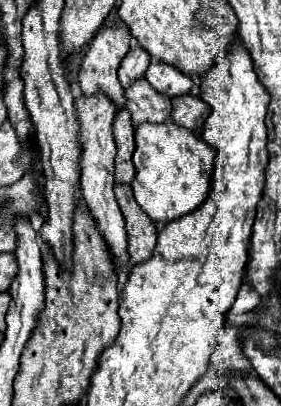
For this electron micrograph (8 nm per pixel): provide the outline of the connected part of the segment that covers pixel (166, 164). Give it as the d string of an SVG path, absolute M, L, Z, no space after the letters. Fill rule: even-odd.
M174 121L154 125L144 123L136 127L134 137L136 151L132 161L136 167L136 177L132 191L142 211L146 211L154 223L166 225L174 219L180 219L208 199L212 171L216 171L216 151L204 139L176 125Z

